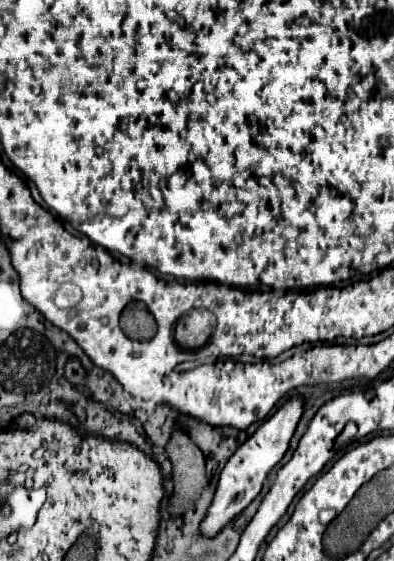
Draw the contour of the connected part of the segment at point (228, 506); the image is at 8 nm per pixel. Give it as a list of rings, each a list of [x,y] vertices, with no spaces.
[[[299,398],[289,400],[271,418],[267,418],[245,444],[241,444],[237,448],[237,452],[229,458],[229,462],[225,464],[225,468],[219,476],[213,502],[207,510],[207,516],[203,518],[201,526],[199,526],[201,536],[215,538],[235,516],[239,516],[253,502],[253,498],[263,488],[263,482],[265,482],[269,470],[283,458],[285,450],[289,448],[289,440],[295,432],[299,418],[301,418],[301,412],[303,412],[303,400],[299,400]]]

